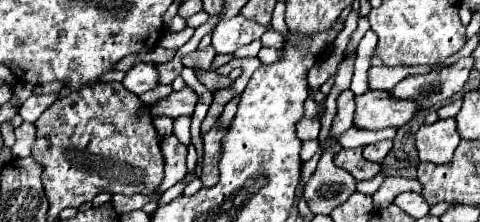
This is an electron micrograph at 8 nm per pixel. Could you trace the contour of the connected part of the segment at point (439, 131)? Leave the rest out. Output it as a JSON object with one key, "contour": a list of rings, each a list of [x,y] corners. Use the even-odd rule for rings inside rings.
{"contour":[[[455,119],[437,121],[433,125],[421,125],[417,131],[417,151],[421,161],[429,163],[451,163],[453,151],[457,149],[461,135],[457,133]]]}

